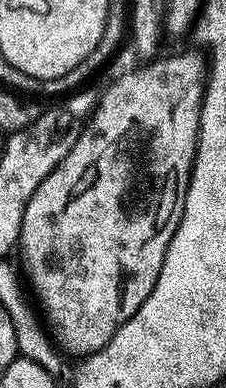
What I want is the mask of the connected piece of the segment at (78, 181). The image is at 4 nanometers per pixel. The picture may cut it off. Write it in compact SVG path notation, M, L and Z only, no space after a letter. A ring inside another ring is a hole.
M197 49L194 50L188 51L187 54L174 54L171 58L159 57L157 60L142 64L139 70L130 70L127 74L120 75L103 94L99 93L94 112L86 119L76 144L72 144L68 154L56 164L56 168L43 180L40 188L32 192L32 200L28 200L24 208L24 220L18 237L18 246L20 251L22 250L22 266L26 269L31 284L34 285L34 294L38 297L39 304L46 309L45 321L47 323L50 321L54 325L52 338L63 355L85 356L104 349L112 340L114 333L138 311L140 304L148 300L156 284L158 273L164 264L164 256L168 252L168 244L182 219L186 189L190 183L190 173L194 167L194 157L198 147L200 112L202 98L206 94L208 62Z

